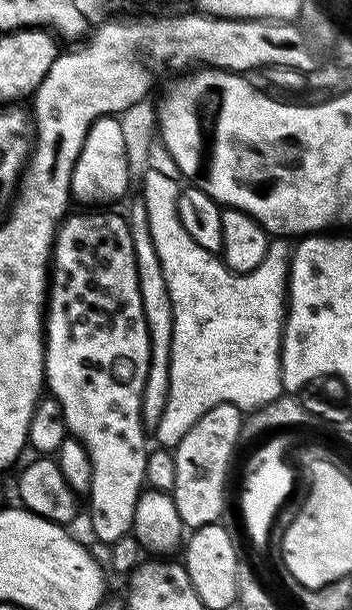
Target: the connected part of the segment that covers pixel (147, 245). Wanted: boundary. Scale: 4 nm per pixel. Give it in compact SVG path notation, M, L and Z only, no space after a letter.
M137 203L127 213L131 239L135 247L135 259L139 271L139 295L143 295L143 315L147 319L147 335L149 336L149 362L147 363L147 383L143 387L141 400L141 418L146 430L156 430L159 419L163 419L163 411L167 407L169 388L171 387L171 343L173 342L173 324L175 315L171 307L171 295L167 291L167 279L163 279L163 267L159 263L159 255L155 251L155 243L151 239L151 231L147 223L147 211L144 204Z

